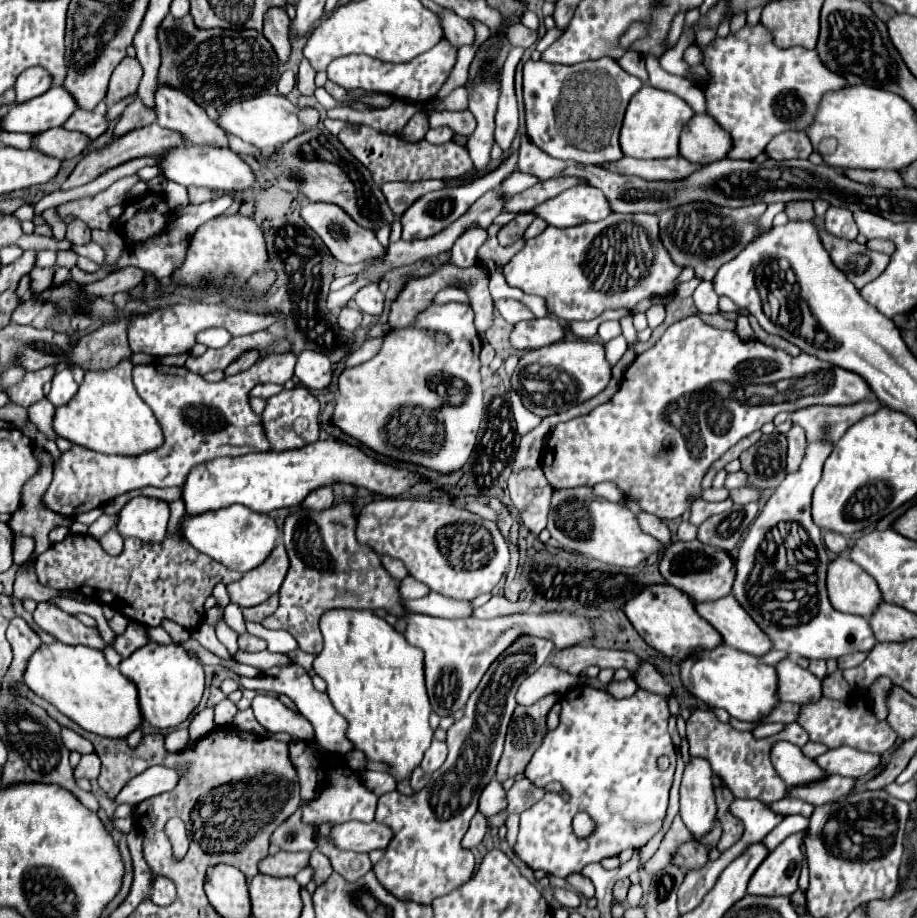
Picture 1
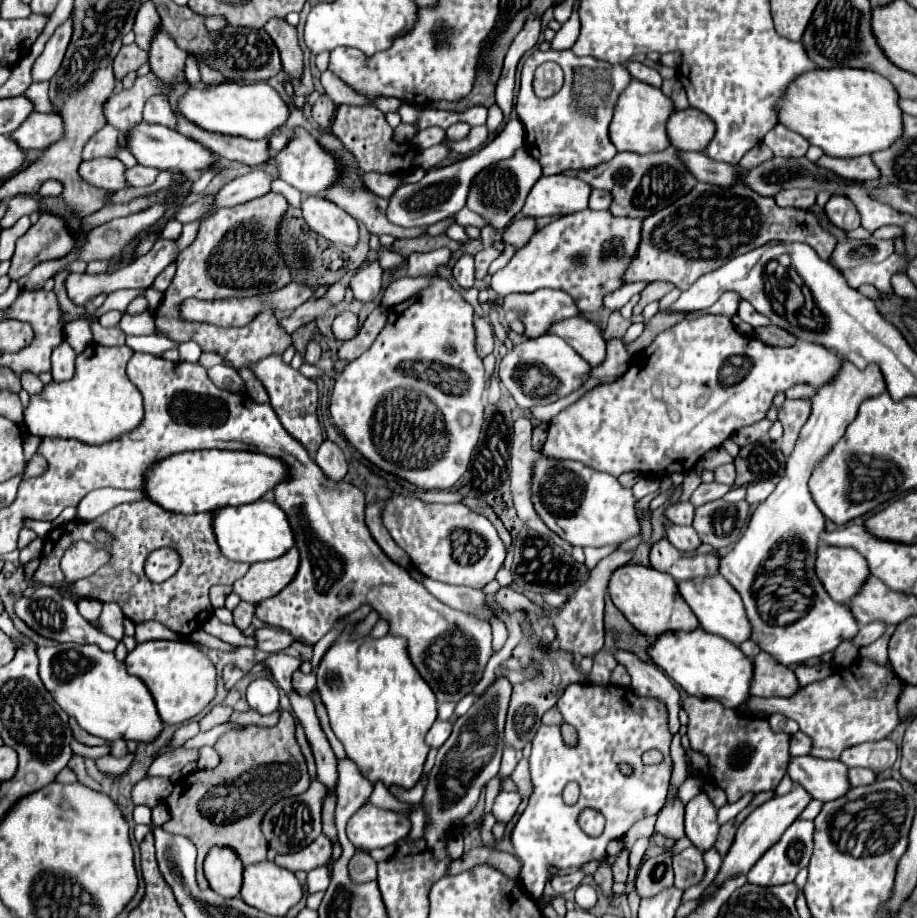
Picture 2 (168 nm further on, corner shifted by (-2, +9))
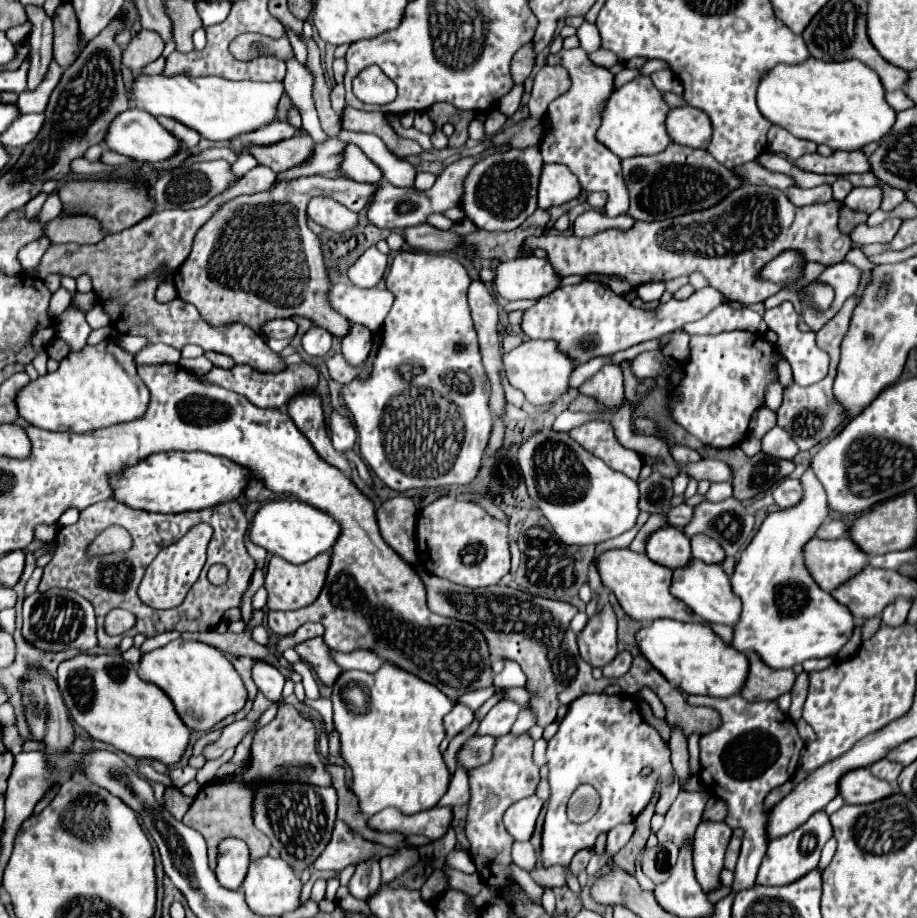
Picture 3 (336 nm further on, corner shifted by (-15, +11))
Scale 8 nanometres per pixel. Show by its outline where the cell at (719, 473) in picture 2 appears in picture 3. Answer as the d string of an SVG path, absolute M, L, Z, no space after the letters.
M702 459L696 465L688 465L688 469L680 469L692 475L696 481L698 479L708 479L708 481L732 481L732 467L726 465L724 461L716 459Z

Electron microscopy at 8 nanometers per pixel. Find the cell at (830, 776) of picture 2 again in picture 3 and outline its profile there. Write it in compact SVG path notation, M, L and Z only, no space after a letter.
M858 767L840 777L838 793L846 803L862 805L868 801L878 801L880 797L888 797L888 793L894 793L894 787L872 777L868 767Z

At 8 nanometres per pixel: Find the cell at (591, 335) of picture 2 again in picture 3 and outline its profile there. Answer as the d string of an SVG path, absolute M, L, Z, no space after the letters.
M606 363L578 391L584 393L584 395L596 397L600 403L604 403L608 407L620 405L622 399L624 399L624 385L622 385L622 369L620 369L620 365Z

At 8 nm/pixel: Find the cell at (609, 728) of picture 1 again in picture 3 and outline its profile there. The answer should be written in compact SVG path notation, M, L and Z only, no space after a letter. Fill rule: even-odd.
M584 693L574 699L558 727L558 733L548 741L546 759L550 771L550 799L542 827L540 849L540 861L544 869L552 865L568 867L578 851L594 847L600 833L608 833L612 827L622 823L632 823L650 805L658 785L668 789L674 783L668 743L652 725L642 719L636 699L624 693ZM642 767L650 767L652 773L642 777ZM582 783L592 785L602 803L590 821L578 825L570 823L566 805L574 789Z

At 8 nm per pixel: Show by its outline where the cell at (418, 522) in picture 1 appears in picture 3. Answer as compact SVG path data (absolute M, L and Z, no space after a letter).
M444 497L438 501L432 501L424 505L416 519L416 545L418 545L418 557L424 563L424 567L444 577L452 583L464 585L464 587L488 587L500 583L500 579L510 571L510 545L508 545L508 527L488 515L478 503L458 501L454 497Z

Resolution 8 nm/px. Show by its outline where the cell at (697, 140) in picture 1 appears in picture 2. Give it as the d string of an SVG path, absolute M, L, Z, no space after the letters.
M699 109L675 111L667 121L667 135L671 145L679 151L703 151L715 135L713 121Z

